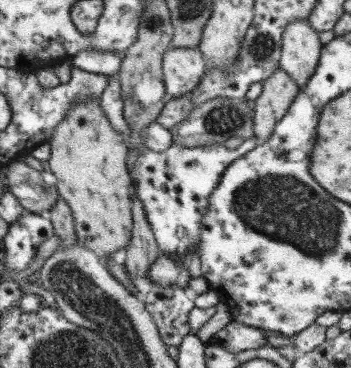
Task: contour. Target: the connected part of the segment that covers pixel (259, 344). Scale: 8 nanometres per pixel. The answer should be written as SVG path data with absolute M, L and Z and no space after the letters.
M229 322L225 328L221 328L211 344L225 348L227 352L243 352L243 350L257 350L257 348L265 348L267 346L267 338L269 332L251 328L251 326L243 326L237 322Z

